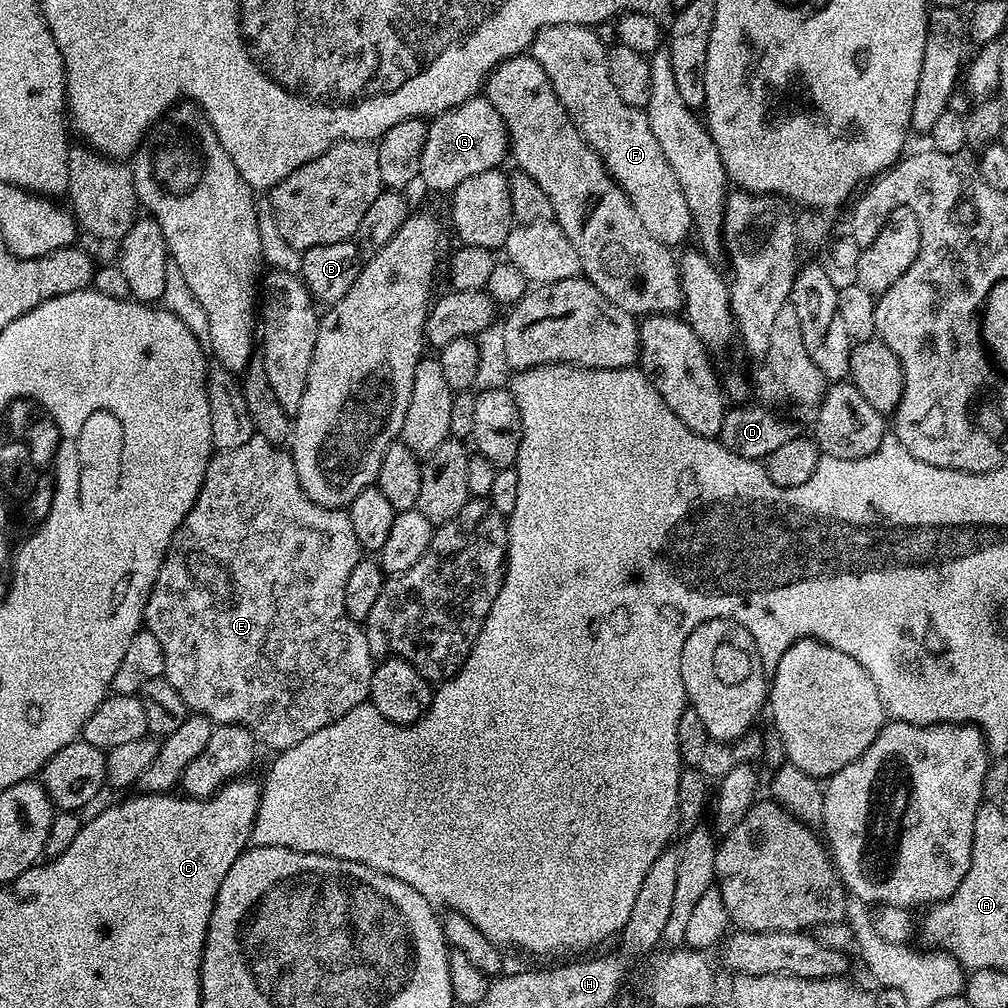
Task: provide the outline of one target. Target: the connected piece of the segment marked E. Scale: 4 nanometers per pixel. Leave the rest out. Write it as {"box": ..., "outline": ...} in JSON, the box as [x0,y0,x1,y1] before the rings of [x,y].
{"box":[143,434,374,754],"outline":[[[257,434],[252,435],[250,442],[246,442],[242,446],[234,446],[234,450],[226,450],[225,452],[217,451],[213,455],[212,461],[206,466],[206,478],[202,478],[202,490],[198,490],[198,498],[194,502],[190,514],[186,514],[184,524],[174,534],[172,545],[168,548],[168,552],[164,556],[160,573],[154,582],[152,593],[144,607],[143,627],[150,634],[154,634],[154,638],[158,638],[158,642],[161,643],[162,652],[166,658],[163,679],[168,680],[170,686],[174,686],[174,690],[178,690],[178,694],[182,694],[182,702],[186,702],[189,713],[205,716],[206,719],[212,721],[213,725],[241,724],[242,726],[246,726],[255,734],[257,745],[264,747],[265,744],[266,747],[273,748],[273,753],[276,754],[285,752],[290,746],[298,746],[298,742],[310,738],[310,734],[314,734],[317,730],[322,730],[326,726],[330,726],[330,722],[338,722],[338,718],[342,718],[342,714],[354,710],[354,706],[363,704],[368,700],[368,695],[370,694],[370,678],[372,677],[372,669],[374,667],[374,657],[370,646],[366,642],[366,634],[364,633],[363,627],[350,618],[350,615],[346,612],[345,605],[346,582],[349,581],[350,572],[354,569],[354,566],[358,565],[360,559],[362,559],[362,549],[358,538],[354,536],[354,526],[350,526],[350,518],[348,517],[347,511],[342,508],[323,508],[307,496],[302,490],[302,482],[298,482],[298,470],[294,470],[291,451],[272,444],[267,438]]]}

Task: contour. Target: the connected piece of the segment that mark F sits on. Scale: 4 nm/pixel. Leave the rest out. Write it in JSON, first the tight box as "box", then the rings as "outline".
{"box":[530,24,693,246],"outline":[[[587,24],[540,28],[532,37],[530,55],[546,70],[554,94],[558,94],[577,130],[584,135],[584,141],[599,154],[606,170],[618,182],[626,198],[630,198],[634,210],[638,210],[642,226],[646,226],[658,242],[669,246],[682,243],[693,231],[690,206],[686,206],[682,186],[678,186],[678,178],[674,178],[674,170],[650,130],[646,112],[626,106],[614,82],[610,82],[608,48],[600,40],[597,29]]]}

